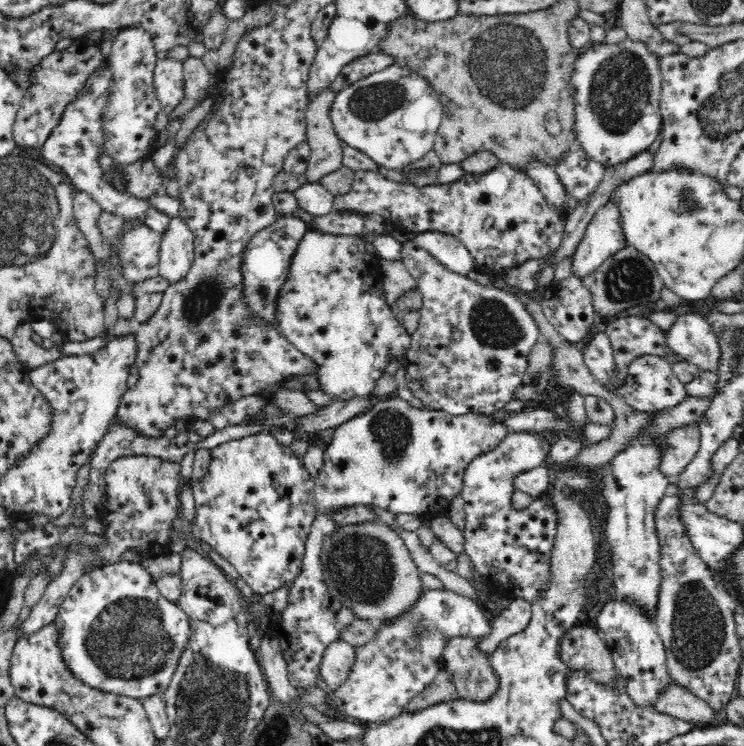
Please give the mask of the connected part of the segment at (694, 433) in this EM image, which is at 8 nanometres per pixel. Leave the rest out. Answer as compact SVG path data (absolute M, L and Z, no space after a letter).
M691 424L671 429L660 438L654 436L651 444L661 450L660 472L673 481L700 449L698 425Z

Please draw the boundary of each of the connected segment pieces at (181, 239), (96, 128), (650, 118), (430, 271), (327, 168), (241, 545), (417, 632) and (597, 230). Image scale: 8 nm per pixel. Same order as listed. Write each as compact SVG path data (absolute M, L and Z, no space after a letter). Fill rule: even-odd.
M178 216L170 219L168 230L162 235L159 250L158 275L176 284L190 270L195 257L194 235Z
M109 67L101 71L94 71L87 80L86 86L82 89L79 97L66 107L61 123L52 131L52 134L45 140L41 149L42 156L52 162L54 166L62 168L69 177L69 181L76 189L88 193L104 211L122 217L124 224L144 224L147 210L149 209L146 199L138 198L128 193L113 188L111 184L103 181L104 169L98 163L98 154L104 151L104 133L102 133L102 110L108 102L110 94L110 73Z
M628 39L614 46L596 43L574 61L571 81L575 88L576 146L606 167L646 151L661 133L659 58L647 48L642 42Z
M410 240L402 243L400 261L404 263L404 268L416 281L417 288L423 296L423 304L419 309L421 317L418 328L411 334L411 344L407 355L403 360L403 368L405 370L404 377L412 395L414 395L416 399L422 401L425 407L430 407L433 410L440 410L453 416L462 416L469 413L492 416L493 414L502 411L506 407L506 404L515 398L517 389L528 380L528 375L526 375L526 368L528 368L526 356L530 354L530 350L532 350L532 347L537 343L540 337L538 326L536 326L534 319L532 319L530 314L528 314L528 311L526 311L524 303L522 303L518 297L514 296L514 294L508 293L508 291L502 291L490 285L483 286L467 277L467 275L456 274L455 272L448 270L427 250L420 248L414 241Z
M327 88L309 101L305 119L306 143L310 145L310 158L304 174L310 183L318 183L322 176L344 165L344 142L336 134L329 113L334 99L334 91Z
M256 433L252 436L242 437L240 440L231 440L226 444L220 444L217 448L210 449L209 452L211 453L211 462L208 468L206 468L206 474L202 478L198 478L198 480L191 479L188 484L190 490L192 490L195 505L195 518L192 521L191 530L192 536L197 541L204 541L204 543L210 545L212 551L216 551L220 557L230 562L240 578L244 579L244 582L252 588L256 595L262 596L282 587L290 588L293 585L293 580L300 574L305 544L317 515L316 505L314 504L313 490L315 484L313 476L304 467L303 460L300 460L289 446L283 446L278 443L278 440L272 436L272 433Z
M423 589L418 600L400 616L390 622L376 624L376 636L354 647L354 663L351 665L348 678L333 690L335 705L346 719L361 724L387 723L389 719L398 716L404 706L419 695L444 668L444 653L447 642L454 637L488 636L491 631L491 615L482 606L476 605L471 599L464 597L449 589Z
M608 200L588 223L571 262L573 274L582 278L594 272L602 262L628 246L617 202Z

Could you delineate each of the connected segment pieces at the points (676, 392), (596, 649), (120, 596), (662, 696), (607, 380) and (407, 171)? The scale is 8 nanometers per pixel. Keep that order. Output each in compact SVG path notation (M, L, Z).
M654 355L639 356L629 367L625 378L626 386L618 395L640 412L656 414L670 410L688 398L685 386L672 371L671 361Z
M574 627L568 630L558 644L558 657L570 669L590 671L590 676L602 684L612 684L617 669L613 664L603 636L593 627Z
M120 561L92 568L80 576L68 590L53 623L58 631L60 655L74 677L94 689L142 701L166 692L192 634L188 620L189 614L160 594L157 583L140 563Z
M673 679L662 688L653 706L659 713L696 724L710 725L721 719L708 703Z
M605 331L594 333L584 347L580 349L582 357L590 372L606 387L614 383L614 363L612 362L612 345Z
M432 149L422 158L412 160L410 164L406 164L404 168L398 168L404 178L404 182L412 184L416 187L428 187L438 185L438 171L444 165L440 160L438 153Z

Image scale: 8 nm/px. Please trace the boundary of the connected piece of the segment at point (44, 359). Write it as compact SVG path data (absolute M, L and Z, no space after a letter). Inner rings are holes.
M22 322L15 331L14 339L11 340L12 348L16 359L29 370L45 365L50 361L58 360L62 356L62 342L54 343L54 346L48 350L42 350L41 346L30 339L32 331L28 322Z

